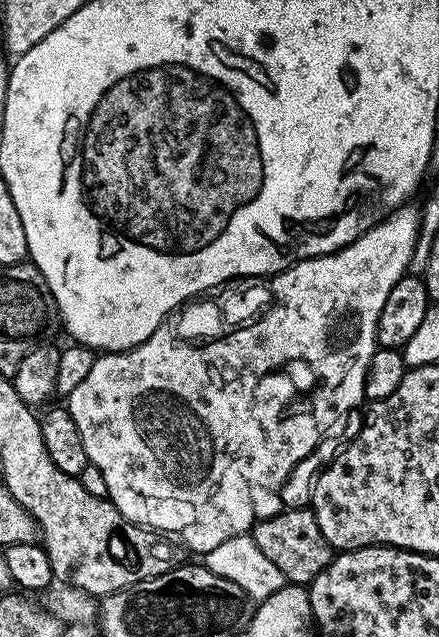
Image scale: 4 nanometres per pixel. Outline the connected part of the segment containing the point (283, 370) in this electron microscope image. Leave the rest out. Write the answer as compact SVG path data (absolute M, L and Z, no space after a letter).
M412 203L401 205L373 229L362 234L351 247L344 248L344 253L308 261L308 265L300 265L300 269L284 273L284 277L276 281L280 309L276 309L276 313L272 313L264 325L256 325L256 329L248 329L248 333L236 333L236 337L228 337L228 341L220 341L220 345L212 345L212 349L180 349L180 345L172 345L172 341L168 341L168 333L156 333L143 347L129 351L127 355L104 353L97 356L90 375L86 375L86 380L66 399L66 408L78 426L78 435L82 435L82 447L86 447L88 464L98 467L98 471L102 471L102 479L106 479L107 500L126 520L161 535L177 533L184 540L186 548L203 555L214 551L218 543L226 543L226 539L245 536L257 521L265 521L267 517L275 517L281 512L280 488L287 483L292 468L315 451L316 444L331 425L338 424L356 404L364 401L366 367L370 367L370 359L378 348L378 315L382 307L386 307L386 298L390 296L392 288L409 272L411 257L419 239L422 213L414 206Z

